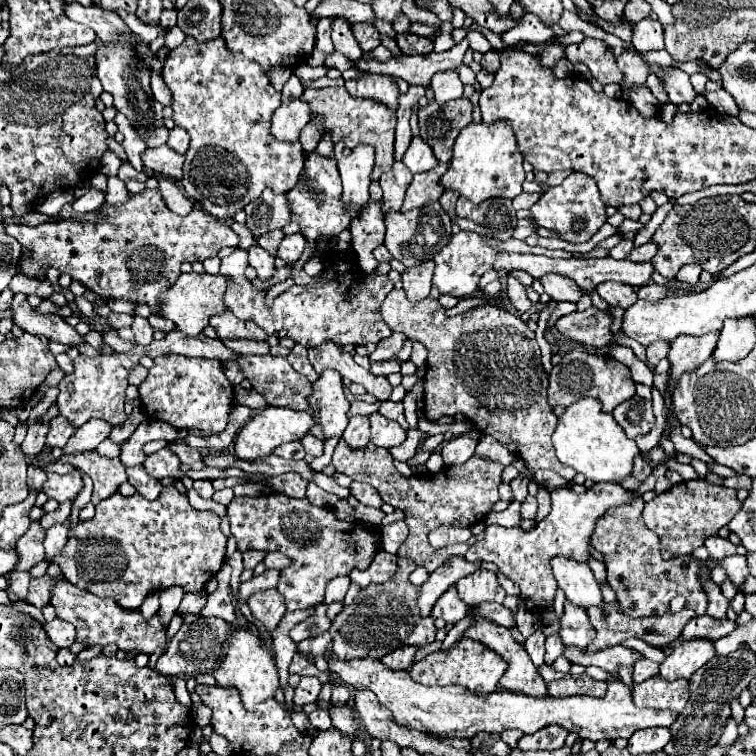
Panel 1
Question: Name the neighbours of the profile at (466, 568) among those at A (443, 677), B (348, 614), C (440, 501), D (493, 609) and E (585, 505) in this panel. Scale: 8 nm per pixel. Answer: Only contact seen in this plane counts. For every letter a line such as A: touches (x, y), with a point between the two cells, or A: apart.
A: apart
B: touches (418, 605)
C: touches (446, 561)
D: apart
E: touches (470, 561)

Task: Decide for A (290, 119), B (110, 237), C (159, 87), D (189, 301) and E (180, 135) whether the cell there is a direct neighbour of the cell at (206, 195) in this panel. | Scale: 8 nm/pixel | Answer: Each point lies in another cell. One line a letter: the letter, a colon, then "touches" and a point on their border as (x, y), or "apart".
A: touches (273, 134)
B: touches (212, 214)
C: touches (167, 87)
D: apart
E: touches (188, 136)

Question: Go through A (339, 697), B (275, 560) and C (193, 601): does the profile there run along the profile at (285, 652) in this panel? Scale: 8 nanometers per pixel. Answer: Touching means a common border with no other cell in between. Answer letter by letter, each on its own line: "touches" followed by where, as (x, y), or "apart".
A: apart
B: apart
C: apart

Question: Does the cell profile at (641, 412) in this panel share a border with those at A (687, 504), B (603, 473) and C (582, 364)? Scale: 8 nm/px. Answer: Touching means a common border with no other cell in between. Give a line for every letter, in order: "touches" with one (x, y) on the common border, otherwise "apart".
A: apart
B: touches (621, 427)
C: touches (623, 400)

